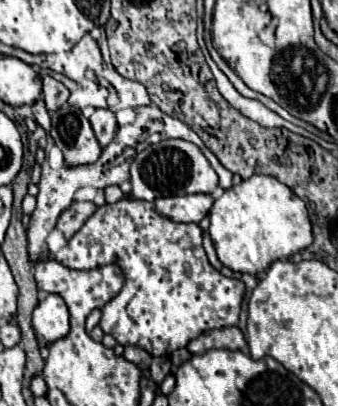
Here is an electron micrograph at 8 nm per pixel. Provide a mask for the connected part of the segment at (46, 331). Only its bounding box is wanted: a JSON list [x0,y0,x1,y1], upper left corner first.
[32,293,70,343]

